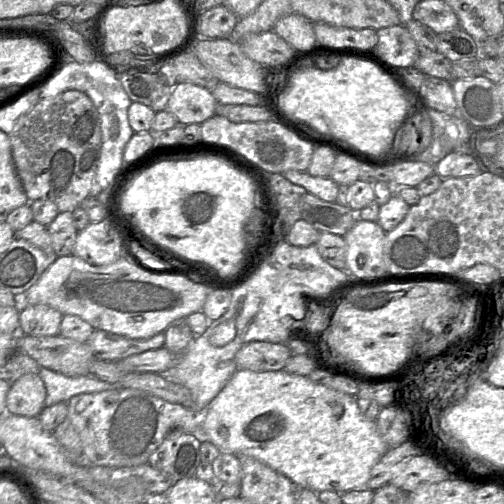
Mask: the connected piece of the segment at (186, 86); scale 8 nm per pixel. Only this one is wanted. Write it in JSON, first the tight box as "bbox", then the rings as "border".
{"bbox":[166,82,218,125],"border":[[[177,82],[167,103],[166,110],[173,114],[181,125],[201,124],[217,113],[218,102],[211,90],[189,82]]]}

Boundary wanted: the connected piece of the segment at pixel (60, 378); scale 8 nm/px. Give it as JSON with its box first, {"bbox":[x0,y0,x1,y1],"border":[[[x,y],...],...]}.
{"bbox":[38,367,122,407],"border":[[[44,367],[40,368],[38,375],[47,392],[45,407],[59,402],[68,402],[69,399],[79,394],[97,393],[122,387],[120,384],[109,384],[88,376],[64,376]]]}

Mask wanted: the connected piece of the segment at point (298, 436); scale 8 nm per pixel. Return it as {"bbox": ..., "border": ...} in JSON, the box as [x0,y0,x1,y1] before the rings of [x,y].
{"bbox":[202,369,389,494],"border":[[[238,369],[202,415],[202,429],[208,441],[214,444],[220,450],[220,453],[253,457],[275,471],[285,475],[297,487],[306,488],[316,493],[332,491],[344,494],[355,489],[366,488],[371,469],[389,450],[389,447],[377,430],[376,421],[369,420],[362,415],[355,396],[317,384],[308,376],[290,374],[284,370],[254,372],[247,369]]]}

